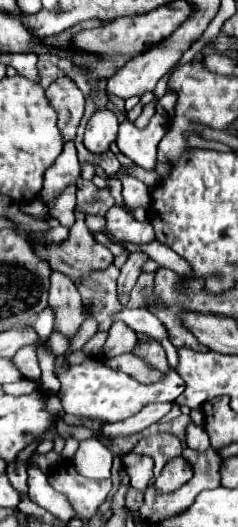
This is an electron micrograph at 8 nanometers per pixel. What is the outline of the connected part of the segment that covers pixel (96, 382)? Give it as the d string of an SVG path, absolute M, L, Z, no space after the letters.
M155 339L137 341L137 345L133 347L131 353L137 355L139 359L143 359L149 369L157 369L163 377L159 381L155 381L155 383L141 383L141 381L133 379L127 373L113 371L101 359L91 357L89 361L79 363L79 365L71 365L65 373L55 375L61 381L61 405L63 405L63 411L69 413L69 415L79 415L79 417L87 417L87 419L99 419L103 423L115 423L115 421L123 421L123 419L139 413L147 403L175 401L183 393L185 383L169 367L165 349L163 349L163 345L159 341L155 341Z

